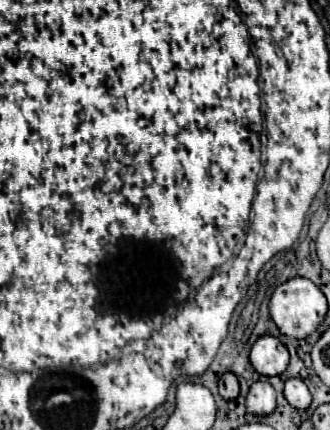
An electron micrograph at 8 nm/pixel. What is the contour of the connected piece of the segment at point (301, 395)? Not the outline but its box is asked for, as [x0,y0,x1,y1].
[283,379,311,411]

